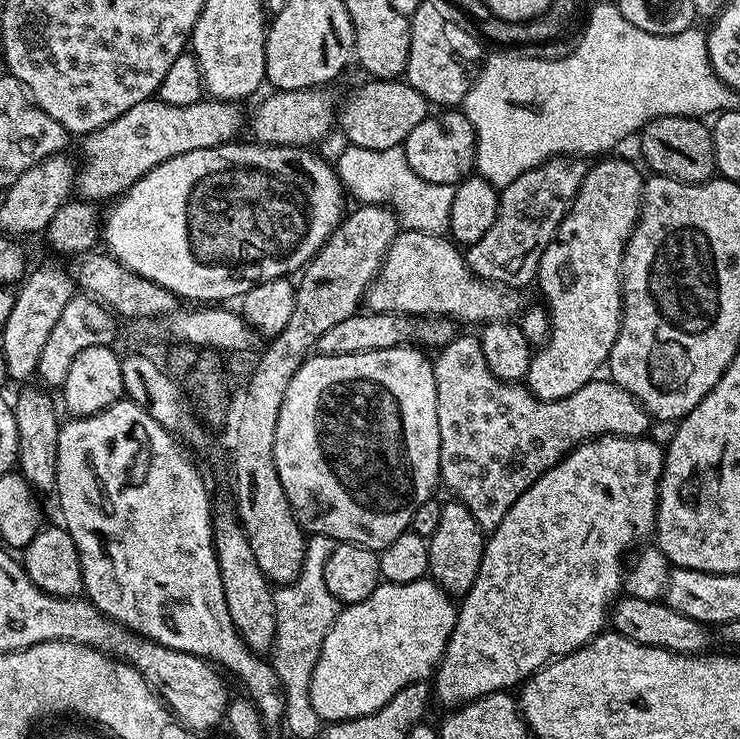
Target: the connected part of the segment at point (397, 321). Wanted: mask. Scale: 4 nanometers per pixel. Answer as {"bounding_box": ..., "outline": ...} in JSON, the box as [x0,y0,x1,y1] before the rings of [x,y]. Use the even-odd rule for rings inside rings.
{"bounding_box":[315,311,454,356],"outline":[[[365,311],[363,314],[357,314],[336,323],[331,330],[325,330],[322,338],[318,338],[315,351],[322,356],[337,356],[398,348],[411,345],[413,342],[420,346],[433,344],[433,349],[439,350],[452,341],[454,335],[452,327],[454,327],[453,321],[448,318],[413,318]]]}

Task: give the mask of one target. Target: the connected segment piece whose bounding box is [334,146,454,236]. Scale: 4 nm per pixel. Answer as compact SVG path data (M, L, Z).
M351 146L345 149L344 156L334 160L334 167L340 176L340 183L343 184L345 193L351 199L353 196L360 204L382 204L391 208L396 213L401 229L410 232L429 232L435 236L448 232L450 205L454 202L453 185L435 184L418 178L418 174L410 170L403 154L391 157L392 164L396 168L383 168L382 165L376 164L373 168L366 169L363 176L359 168L363 166L365 157Z

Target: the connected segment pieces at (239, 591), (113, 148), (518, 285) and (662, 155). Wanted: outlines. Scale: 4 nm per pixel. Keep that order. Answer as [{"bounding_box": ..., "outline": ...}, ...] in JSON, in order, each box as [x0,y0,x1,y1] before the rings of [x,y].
[{"bounding_box":[212,511,276,653],"outline":[[[235,511],[215,513],[212,536],[216,539],[216,557],[222,574],[222,590],[226,598],[226,606],[230,610],[230,618],[253,652],[267,653],[276,641],[273,585],[262,574],[258,566],[258,558],[254,558],[254,550],[250,550],[250,542]]]},{"bounding_box":[75,98,246,202],"outline":[[[153,98],[138,102],[138,106],[130,106],[122,118],[114,118],[106,126],[102,126],[97,132],[87,133],[84,140],[84,165],[79,165],[76,173],[75,191],[83,199],[89,202],[101,202],[100,200],[111,201],[119,198],[128,191],[134,182],[138,182],[154,166],[166,162],[170,158],[178,158],[178,154],[190,154],[190,150],[206,150],[207,148],[217,148],[219,144],[230,144],[237,139],[240,127],[245,127],[246,112],[239,103],[230,100],[213,100],[202,98],[190,106],[170,106]]]},{"bounding_box":[466,156,589,290],"outline":[[[554,156],[545,164],[539,164],[536,168],[526,170],[526,174],[514,178],[514,182],[510,182],[510,186],[506,186],[499,193],[500,212],[494,218],[494,226],[490,226],[490,230],[486,230],[486,234],[482,234],[478,242],[467,245],[466,259],[472,273],[483,280],[492,281],[493,284],[505,284],[507,288],[517,290],[524,290],[528,283],[533,283],[542,262],[542,254],[555,238],[588,169],[589,165],[581,157]]]},{"bounding_box":[638,116,717,184],"outline":[[[657,116],[638,133],[640,156],[648,163],[648,172],[657,176],[673,176],[687,184],[704,184],[717,175],[714,162],[712,129],[695,116]]]}]

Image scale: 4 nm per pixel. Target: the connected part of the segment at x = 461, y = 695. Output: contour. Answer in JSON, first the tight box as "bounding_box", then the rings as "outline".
{"bounding_box":[434,435,665,706],"outline":[[[642,435],[598,436],[595,440],[587,440],[585,444],[576,447],[570,455],[563,456],[553,468],[546,470],[546,474],[542,474],[542,478],[538,478],[538,482],[534,482],[534,486],[530,486],[530,490],[526,490],[526,494],[522,494],[522,498],[518,498],[518,502],[514,502],[510,510],[506,510],[506,518],[502,518],[502,522],[498,522],[496,529],[485,539],[482,566],[478,566],[478,578],[474,578],[474,586],[470,586],[468,593],[459,601],[456,625],[450,634],[450,642],[446,646],[444,657],[440,659],[440,665],[436,667],[434,673],[434,696],[437,701],[452,704],[448,706],[459,706],[491,692],[515,689],[551,660],[586,646],[595,636],[605,631],[610,620],[610,609],[622,592],[624,583],[622,569],[626,564],[624,551],[635,540],[644,540],[647,536],[649,539],[656,527],[656,507],[664,469],[665,449],[661,445],[659,448],[654,441],[648,439],[647,435]]]}

